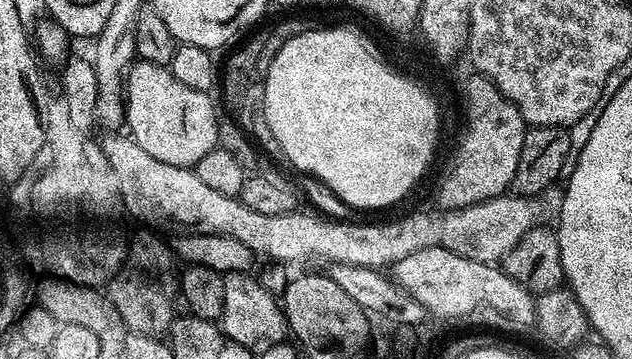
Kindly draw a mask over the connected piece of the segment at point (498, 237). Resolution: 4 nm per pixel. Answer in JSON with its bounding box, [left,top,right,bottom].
[101,131,547,270]

